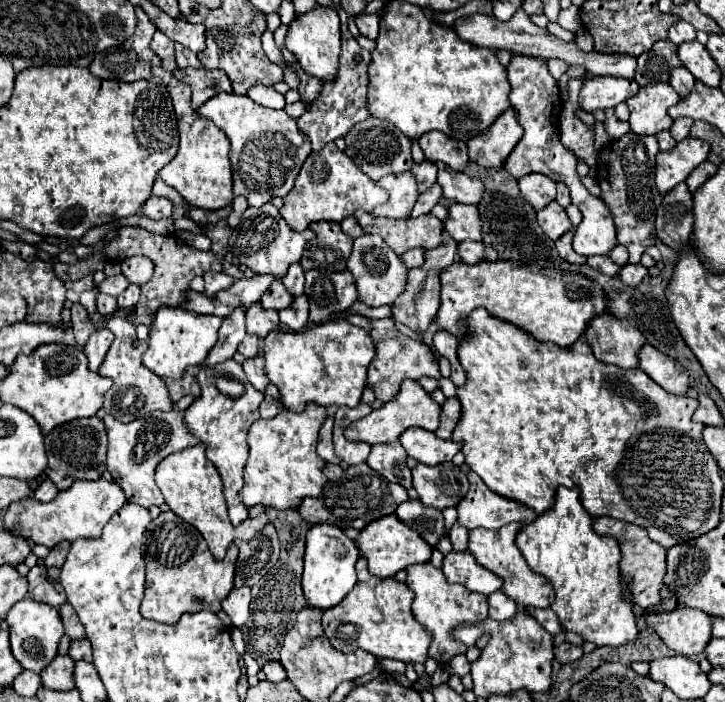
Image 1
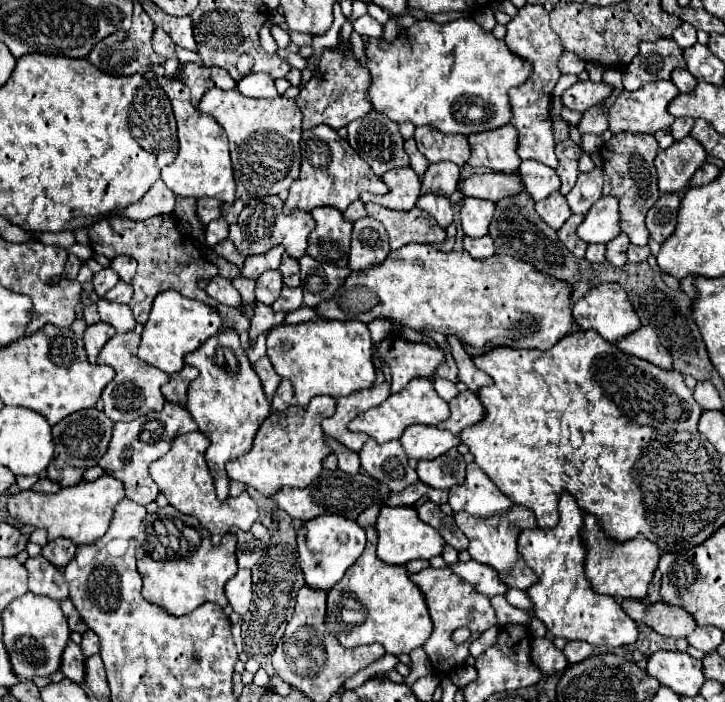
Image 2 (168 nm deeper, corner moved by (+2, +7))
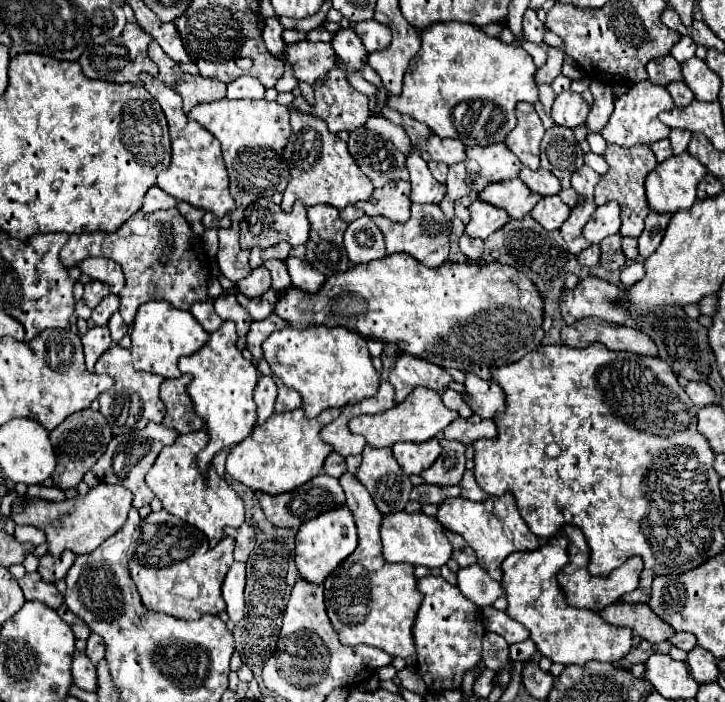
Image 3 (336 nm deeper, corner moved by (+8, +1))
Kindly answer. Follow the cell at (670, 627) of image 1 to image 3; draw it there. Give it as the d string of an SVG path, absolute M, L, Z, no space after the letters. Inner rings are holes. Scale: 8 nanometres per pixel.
M618 601L610 607L606 607L600 615L604 621L608 621L612 625L632 629L634 635L638 635L650 643L668 641L676 633L674 629L670 629L670 625L666 625L666 621L662 621L658 615L654 615L646 603L632 605L632 603Z

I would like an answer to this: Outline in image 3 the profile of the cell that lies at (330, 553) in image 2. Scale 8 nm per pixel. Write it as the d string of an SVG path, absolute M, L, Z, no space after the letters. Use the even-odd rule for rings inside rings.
M348 507L334 509L330 513L322 513L322 517L314 517L300 525L296 533L296 567L300 577L310 583L324 583L326 577L358 547L356 525Z

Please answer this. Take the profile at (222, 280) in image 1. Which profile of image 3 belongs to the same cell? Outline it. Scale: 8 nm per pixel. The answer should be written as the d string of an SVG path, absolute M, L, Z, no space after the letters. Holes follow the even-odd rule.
M220 295L212 301L216 313L224 319L224 321L234 321L236 323L236 331L238 335L246 335L246 329L252 323L252 317L246 313L246 309L236 301L234 295Z

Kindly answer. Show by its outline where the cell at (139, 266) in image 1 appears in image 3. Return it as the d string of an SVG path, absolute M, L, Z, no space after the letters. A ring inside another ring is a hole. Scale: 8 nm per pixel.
M84 259L76 267L80 267L82 273L90 275L92 279L104 281L110 287L110 293L120 293L124 287L124 273L122 267L110 259Z

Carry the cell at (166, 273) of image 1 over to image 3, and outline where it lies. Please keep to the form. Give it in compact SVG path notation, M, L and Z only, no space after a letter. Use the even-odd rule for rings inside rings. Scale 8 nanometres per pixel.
M178 209L158 213L138 211L118 231L104 233L102 239L92 233L70 235L68 243L62 247L60 257L66 267L74 267L78 261L88 257L106 257L122 265L126 285L120 291L118 311L130 327L134 325L138 307L152 299L164 299L178 309L190 309L198 301L208 301L208 259L202 249L202 241L192 233Z

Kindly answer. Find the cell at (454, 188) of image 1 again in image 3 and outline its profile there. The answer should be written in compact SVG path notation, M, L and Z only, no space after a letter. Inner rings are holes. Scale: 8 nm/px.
M512 179L486 185L480 193L480 199L498 209L504 209L512 219L518 219L530 213L542 197L530 193L530 189L526 189L526 185L522 185L520 179Z

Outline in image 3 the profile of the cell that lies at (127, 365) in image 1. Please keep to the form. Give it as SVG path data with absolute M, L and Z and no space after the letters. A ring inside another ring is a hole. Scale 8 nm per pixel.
M112 345L98 361L96 361L96 373L108 373L114 379L114 387L104 391L100 395L100 413L106 417L110 429L114 435L118 433L132 433L134 429L146 427L148 421L160 423L164 417L164 405L158 397L162 377L146 371L136 371L130 361L130 349L124 349L120 345Z

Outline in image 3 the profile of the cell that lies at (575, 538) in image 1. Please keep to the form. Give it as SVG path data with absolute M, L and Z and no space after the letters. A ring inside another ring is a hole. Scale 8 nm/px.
M560 533L548 539L540 549L524 555L512 553L504 559L502 587L506 589L508 615L530 631L530 639L536 643L544 657L562 665L584 665L586 661L618 661L632 647L632 631L628 627L616 627L602 621L600 613L590 609L576 609L566 603L558 585L556 573L568 563L566 553L568 539Z

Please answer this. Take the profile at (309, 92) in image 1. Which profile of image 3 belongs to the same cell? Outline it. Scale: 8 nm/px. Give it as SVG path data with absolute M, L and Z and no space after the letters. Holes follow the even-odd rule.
M272 17L272 19L266 19L266 29L262 31L262 39L264 39L264 43L266 43L266 49L274 55L274 57L278 57L282 51L284 51L284 41L282 41L282 25L278 23L278 19L276 17Z

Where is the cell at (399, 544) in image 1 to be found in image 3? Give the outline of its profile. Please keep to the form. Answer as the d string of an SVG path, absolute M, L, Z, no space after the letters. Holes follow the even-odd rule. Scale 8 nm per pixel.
M398 511L398 513L384 515L380 535L382 535L382 555L384 555L384 561L388 563L424 565L432 569L432 567L442 567L452 553L450 543L442 533L442 525L436 519L424 515L422 511L420 513Z

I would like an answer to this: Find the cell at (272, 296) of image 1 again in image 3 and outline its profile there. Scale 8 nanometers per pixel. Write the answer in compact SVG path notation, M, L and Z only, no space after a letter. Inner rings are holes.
M258 267L250 273L250 277L238 281L238 289L240 293L244 293L248 299L256 299L256 297L262 297L272 285L272 279L270 279L270 273L266 267Z

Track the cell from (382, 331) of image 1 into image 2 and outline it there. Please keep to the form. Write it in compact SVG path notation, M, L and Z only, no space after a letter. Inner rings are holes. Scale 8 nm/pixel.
M390 335L374 349L390 365L392 393L402 391L410 379L432 377L436 367L446 359L440 349L424 343L408 343L398 335Z

